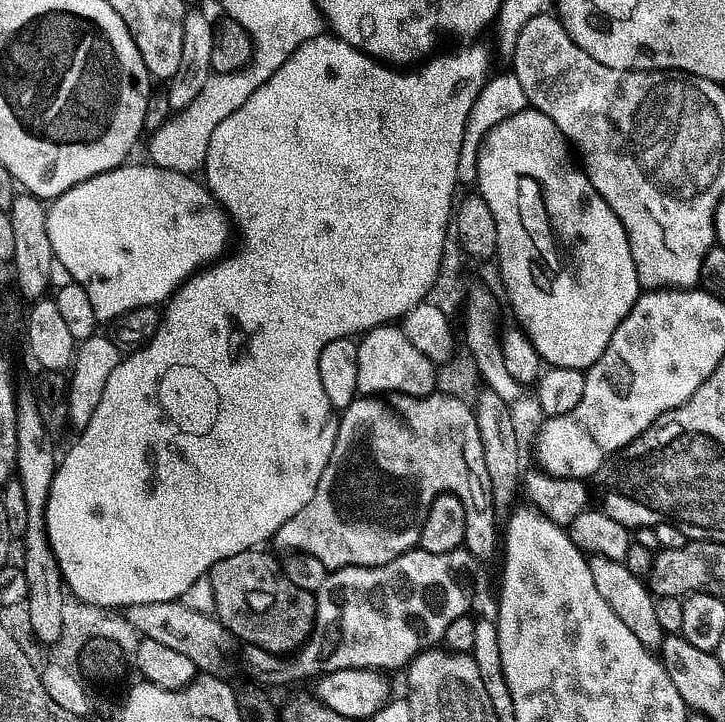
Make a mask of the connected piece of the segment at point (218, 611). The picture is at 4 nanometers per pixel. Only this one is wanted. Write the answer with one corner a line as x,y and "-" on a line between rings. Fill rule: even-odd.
264,550
234,554
234,558
214,565
208,577
214,588
215,615
237,641
245,640
245,645
284,656
303,648
312,637
316,626
315,595
298,590
284,573
281,561
267,556

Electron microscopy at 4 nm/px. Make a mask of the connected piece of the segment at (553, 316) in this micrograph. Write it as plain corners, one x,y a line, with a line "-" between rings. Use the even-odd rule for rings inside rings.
535,110
519,112
516,116
510,117
502,126
495,128
484,141
484,147
480,153
478,194
490,206
490,212
494,214
494,220
498,226
498,242
496,243
496,256
498,261
500,260
498,272
507,273
507,277
502,281
502,287
508,291
508,300
512,303
517,318
524,323
523,331
532,341
541,361
552,368
592,370
593,367
595,369
599,365
602,354
606,354
606,346
610,346
610,338
614,338
618,326
622,326
622,322
628,317
630,310
634,310
638,298
642,295
642,285
638,266
634,262
630,238
626,234
626,226
606,202
606,198
602,198
602,194
598,194
587,171
578,163
562,130
558,130
558,126
554,126
554,122
550,118
546,118
546,114

